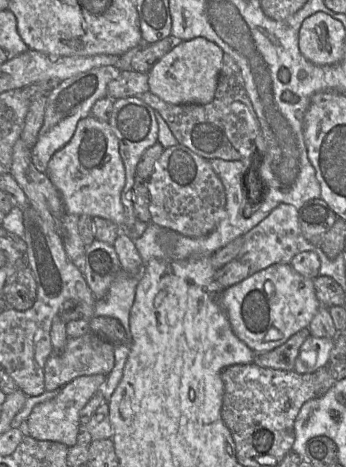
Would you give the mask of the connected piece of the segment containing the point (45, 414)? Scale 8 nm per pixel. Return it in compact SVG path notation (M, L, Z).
M102 374L80 376L65 384L57 396L34 406L26 419L29 434L37 440L60 442L67 447L77 444L81 409L103 388L107 377Z

